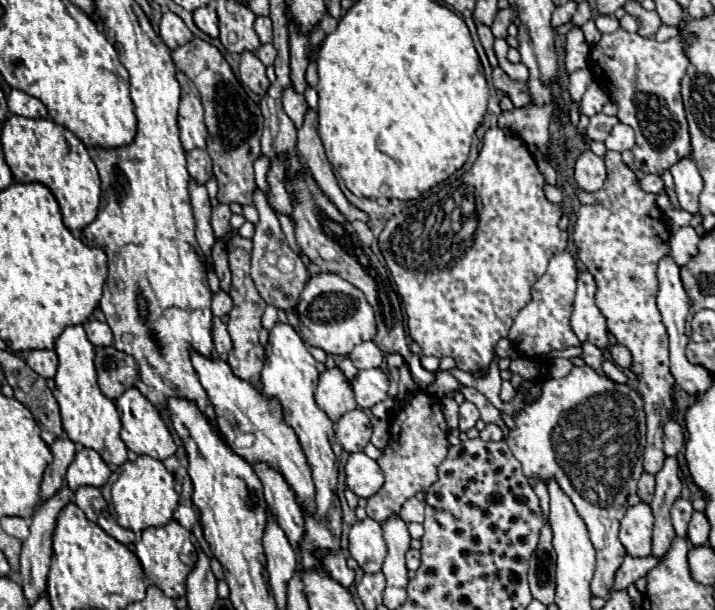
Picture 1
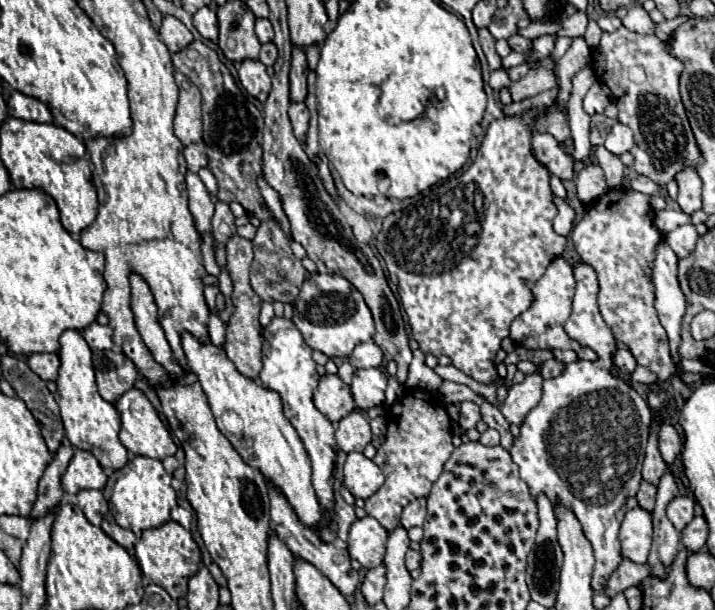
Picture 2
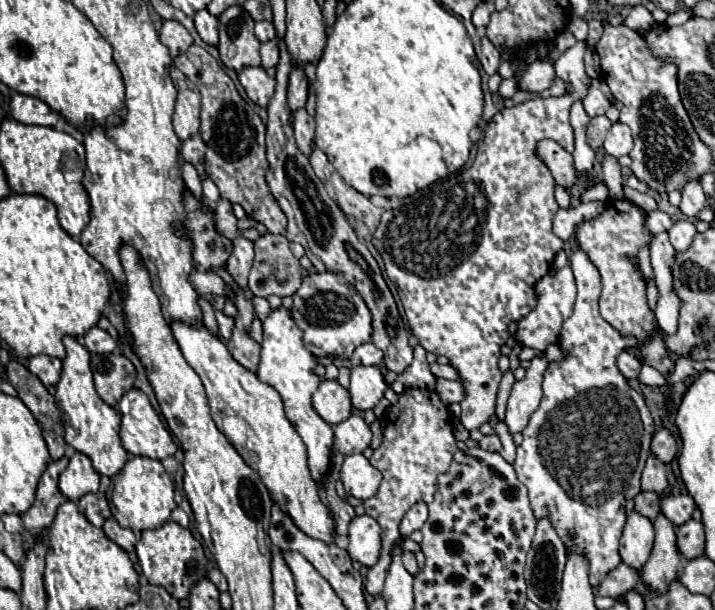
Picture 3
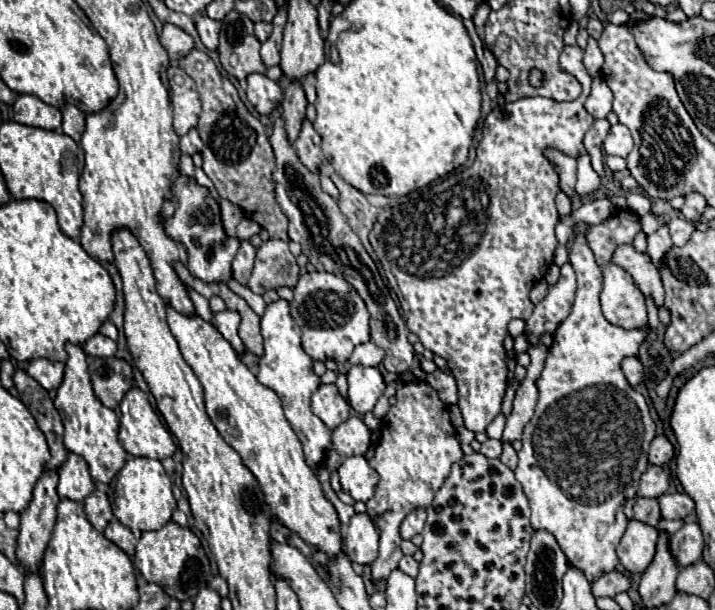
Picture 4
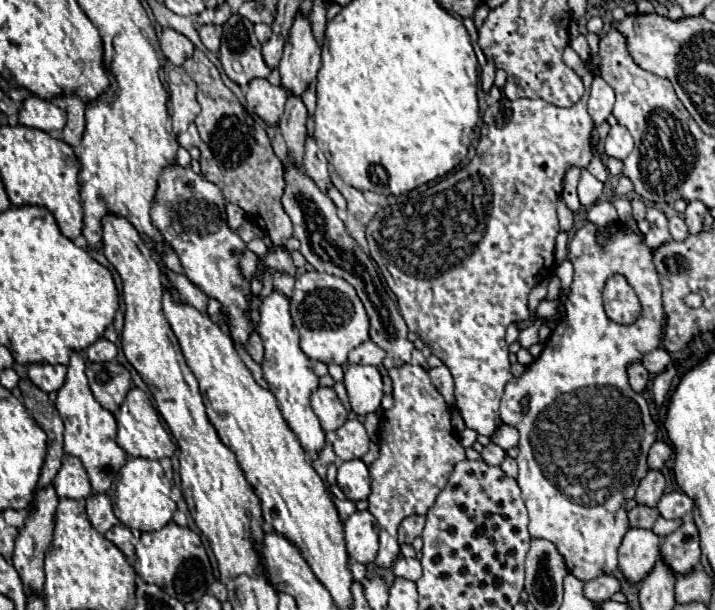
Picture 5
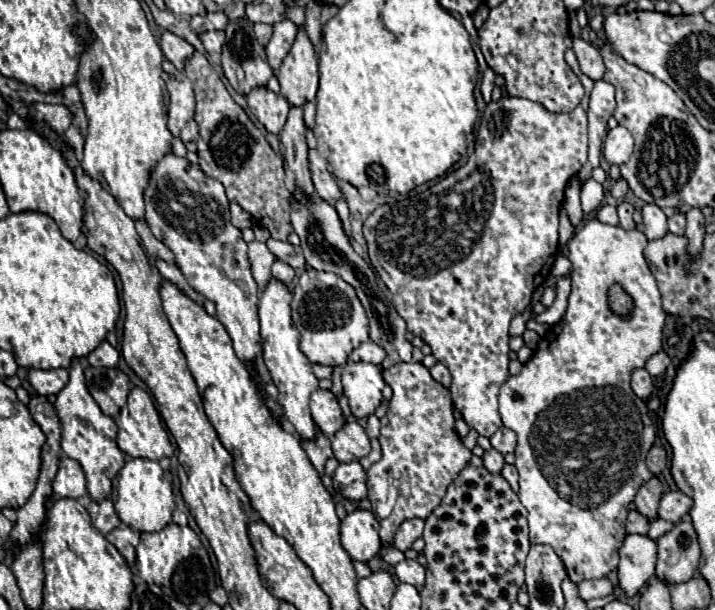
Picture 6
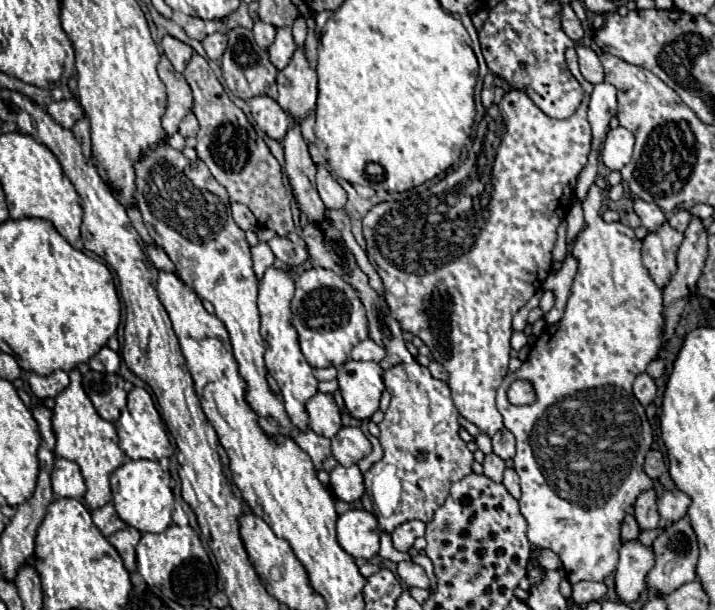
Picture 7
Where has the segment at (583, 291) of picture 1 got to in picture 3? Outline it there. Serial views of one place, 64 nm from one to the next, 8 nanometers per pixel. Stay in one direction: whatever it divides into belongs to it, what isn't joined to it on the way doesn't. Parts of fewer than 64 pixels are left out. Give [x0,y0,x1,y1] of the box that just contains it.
[514,252,654,590]

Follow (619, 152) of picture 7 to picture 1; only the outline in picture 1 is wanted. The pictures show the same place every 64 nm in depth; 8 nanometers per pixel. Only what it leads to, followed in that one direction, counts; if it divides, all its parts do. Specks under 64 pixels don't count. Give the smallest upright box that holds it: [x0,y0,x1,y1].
[606,122,634,152]

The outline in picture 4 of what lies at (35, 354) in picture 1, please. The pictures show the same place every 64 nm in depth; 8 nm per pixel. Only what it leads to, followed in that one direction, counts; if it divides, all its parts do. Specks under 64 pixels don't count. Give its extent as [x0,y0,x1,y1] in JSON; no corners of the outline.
[28,358,64,390]

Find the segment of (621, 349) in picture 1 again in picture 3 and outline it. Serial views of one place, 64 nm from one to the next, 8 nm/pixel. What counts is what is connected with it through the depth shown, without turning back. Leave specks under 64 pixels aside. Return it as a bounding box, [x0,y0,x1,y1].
[618,350,642,380]

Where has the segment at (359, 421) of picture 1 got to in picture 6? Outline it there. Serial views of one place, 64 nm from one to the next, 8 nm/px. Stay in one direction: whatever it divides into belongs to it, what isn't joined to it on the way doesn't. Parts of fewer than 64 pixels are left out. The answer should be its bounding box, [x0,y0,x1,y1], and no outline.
[332,422,370,462]

